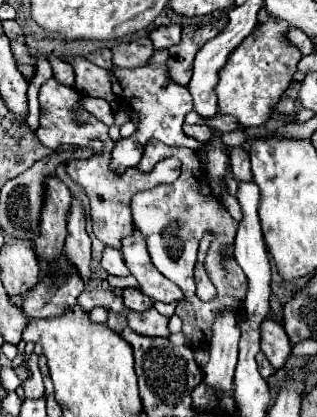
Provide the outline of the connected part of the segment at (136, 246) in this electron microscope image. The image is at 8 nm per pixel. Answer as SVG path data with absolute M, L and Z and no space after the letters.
M134 231L130 237L122 239L122 249L120 251L122 251L126 267L130 269L130 273L142 285L142 293L148 295L152 301L170 303L170 301L180 301L184 297L180 287L174 285L172 281L168 281L152 265L150 257L148 257L148 251L146 251L144 237L142 237L140 231Z

